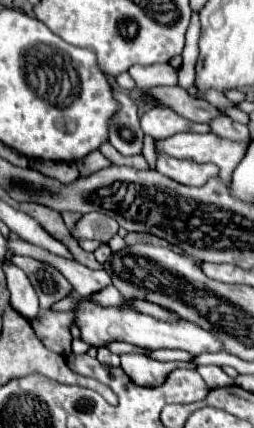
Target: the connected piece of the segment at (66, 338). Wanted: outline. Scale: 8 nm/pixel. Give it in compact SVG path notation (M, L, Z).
M40 311L40 321L32 323L34 331L38 333L40 341L48 347L54 349L56 353L62 355L70 355L70 323L74 323L74 315L72 311L64 311L64 313L54 313L54 311Z

